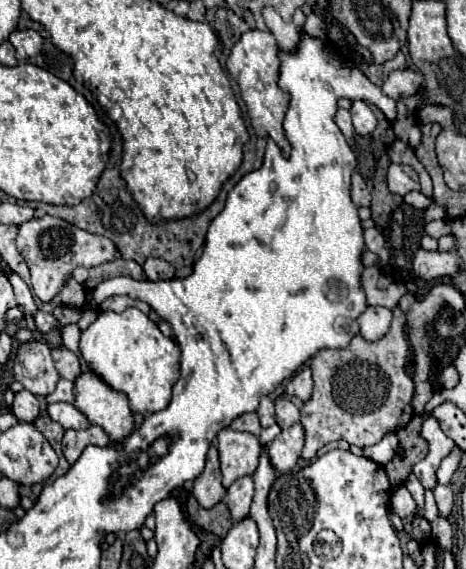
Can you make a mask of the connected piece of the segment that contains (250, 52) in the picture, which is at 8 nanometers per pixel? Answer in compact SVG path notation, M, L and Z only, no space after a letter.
M251 29L241 35L241 39L233 45L229 57L227 57L227 69L233 75L233 79L239 83L241 99L247 105L247 113L251 117L251 125L259 137L271 137L287 155L289 143L283 133L283 119L289 103L289 95L279 89L277 77L279 77L279 57L277 57L277 41L269 31Z

